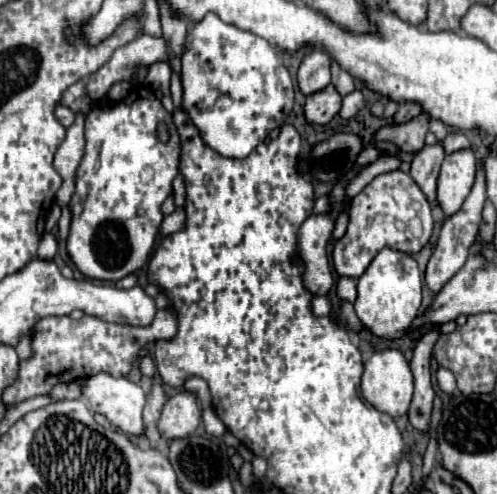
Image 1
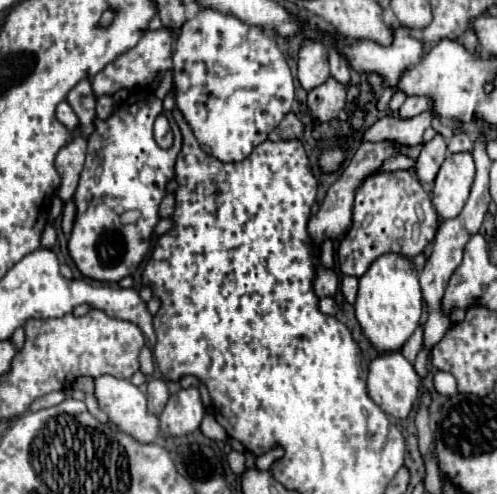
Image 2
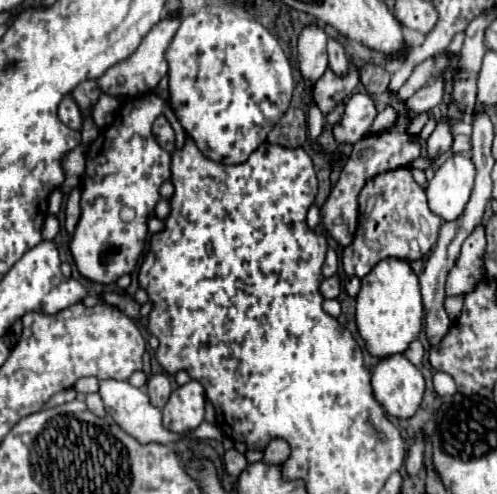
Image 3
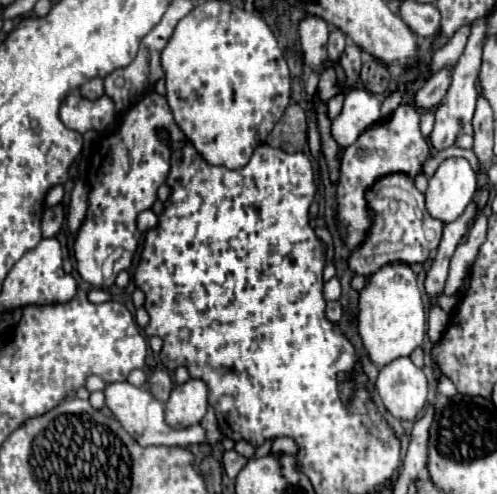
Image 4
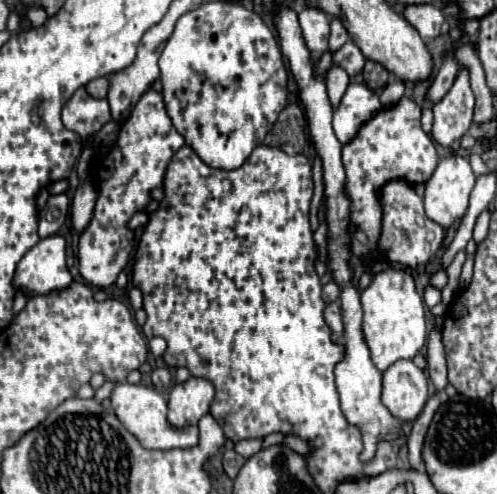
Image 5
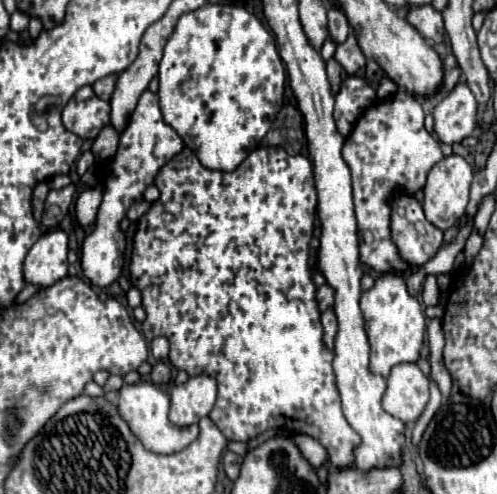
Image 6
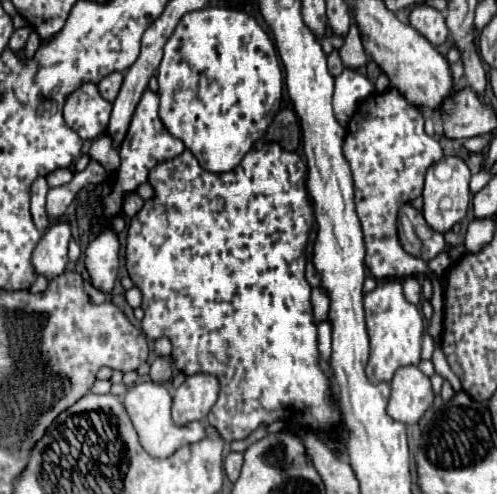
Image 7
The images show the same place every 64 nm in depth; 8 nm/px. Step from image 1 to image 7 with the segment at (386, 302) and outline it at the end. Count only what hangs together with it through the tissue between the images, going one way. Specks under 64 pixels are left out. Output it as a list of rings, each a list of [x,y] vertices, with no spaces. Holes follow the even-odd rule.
[[[382,280],[364,296],[366,330],[370,336],[370,360],[366,374],[372,382],[390,382],[400,366],[420,362],[420,342],[424,334],[424,316],[418,306],[404,298],[400,280]]]

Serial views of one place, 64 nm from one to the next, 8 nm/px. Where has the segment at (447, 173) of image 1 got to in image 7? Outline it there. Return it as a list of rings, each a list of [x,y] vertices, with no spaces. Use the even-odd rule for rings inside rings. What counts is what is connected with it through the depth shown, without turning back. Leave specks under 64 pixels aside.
[[[450,156],[442,160],[452,168],[452,176],[446,180],[438,180],[432,166],[426,174],[426,184],[424,184],[424,208],[422,214],[430,228],[436,232],[448,232],[456,222],[460,222],[466,216],[468,204],[470,204],[470,168],[466,162],[458,156]]]

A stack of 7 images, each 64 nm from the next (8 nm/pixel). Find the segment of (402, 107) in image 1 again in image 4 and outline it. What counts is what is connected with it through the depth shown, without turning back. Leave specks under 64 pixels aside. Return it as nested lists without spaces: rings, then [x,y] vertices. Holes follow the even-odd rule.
[[[440,70],[436,72],[414,96],[414,106],[418,108],[434,108],[438,106],[444,96],[446,96],[446,90],[450,86],[450,72],[448,70]]]

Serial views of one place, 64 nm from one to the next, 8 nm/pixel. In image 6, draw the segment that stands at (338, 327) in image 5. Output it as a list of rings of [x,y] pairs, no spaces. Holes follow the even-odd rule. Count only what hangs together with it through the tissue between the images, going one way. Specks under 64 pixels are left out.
[[[332,306],[322,312],[322,326],[324,326],[324,342],[326,342],[326,346],[334,348],[334,336],[338,332],[338,320],[336,320],[336,314],[334,314]]]

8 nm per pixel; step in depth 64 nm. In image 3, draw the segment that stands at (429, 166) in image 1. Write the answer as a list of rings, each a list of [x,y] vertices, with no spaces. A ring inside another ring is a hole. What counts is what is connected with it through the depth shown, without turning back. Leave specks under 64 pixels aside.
[[[442,122],[436,126],[434,134],[428,138],[426,142],[426,158],[428,160],[434,160],[438,158],[440,154],[448,152],[452,146],[452,134],[450,134],[450,124],[448,122]]]

